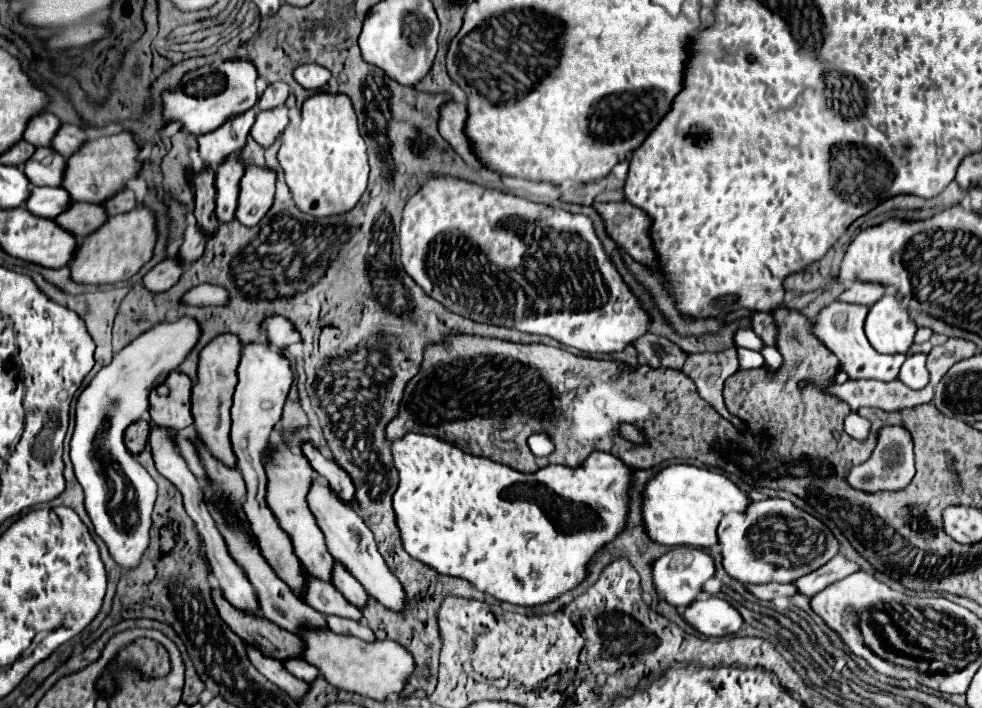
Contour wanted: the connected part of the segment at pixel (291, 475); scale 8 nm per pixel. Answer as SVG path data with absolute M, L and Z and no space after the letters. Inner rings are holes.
M285 444L277 446L277 460L273 460L273 464L265 464L265 468L267 468L267 480L269 480L267 482L267 504L269 504L271 512L275 514L279 526L289 534L295 554L301 560L305 572L317 580L331 582L335 560L327 552L323 532L319 530L315 516L309 512L307 500L305 500L315 470L311 468L311 464L307 462L305 456L291 454Z

